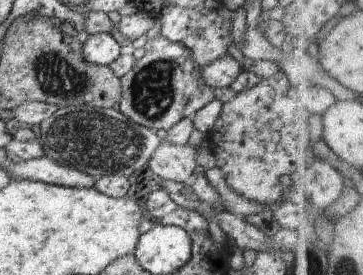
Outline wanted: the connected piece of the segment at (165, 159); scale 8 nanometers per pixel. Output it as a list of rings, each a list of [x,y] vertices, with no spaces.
[[[165,138],[152,153],[148,165],[161,179],[189,183],[197,165],[196,157],[196,148],[192,145],[178,146]]]

